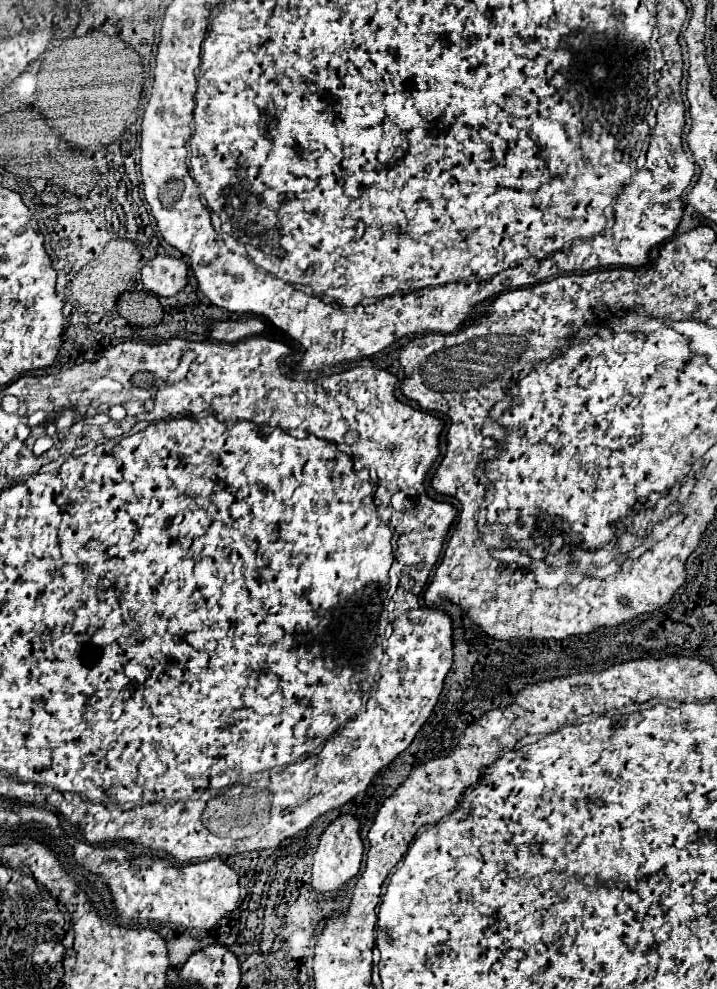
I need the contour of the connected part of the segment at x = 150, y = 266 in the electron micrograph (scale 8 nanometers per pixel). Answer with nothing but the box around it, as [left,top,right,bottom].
[141,254,187,296]

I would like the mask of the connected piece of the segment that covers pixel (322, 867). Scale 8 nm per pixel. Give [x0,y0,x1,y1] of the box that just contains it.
[313,814,363,894]

